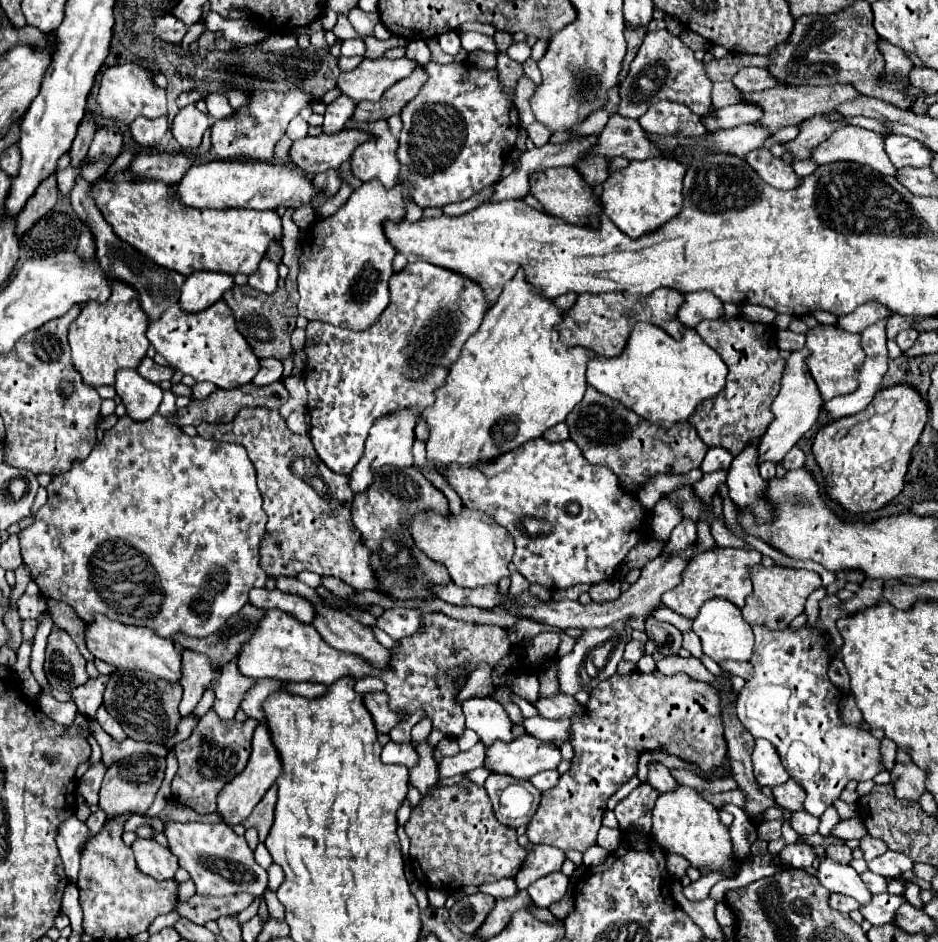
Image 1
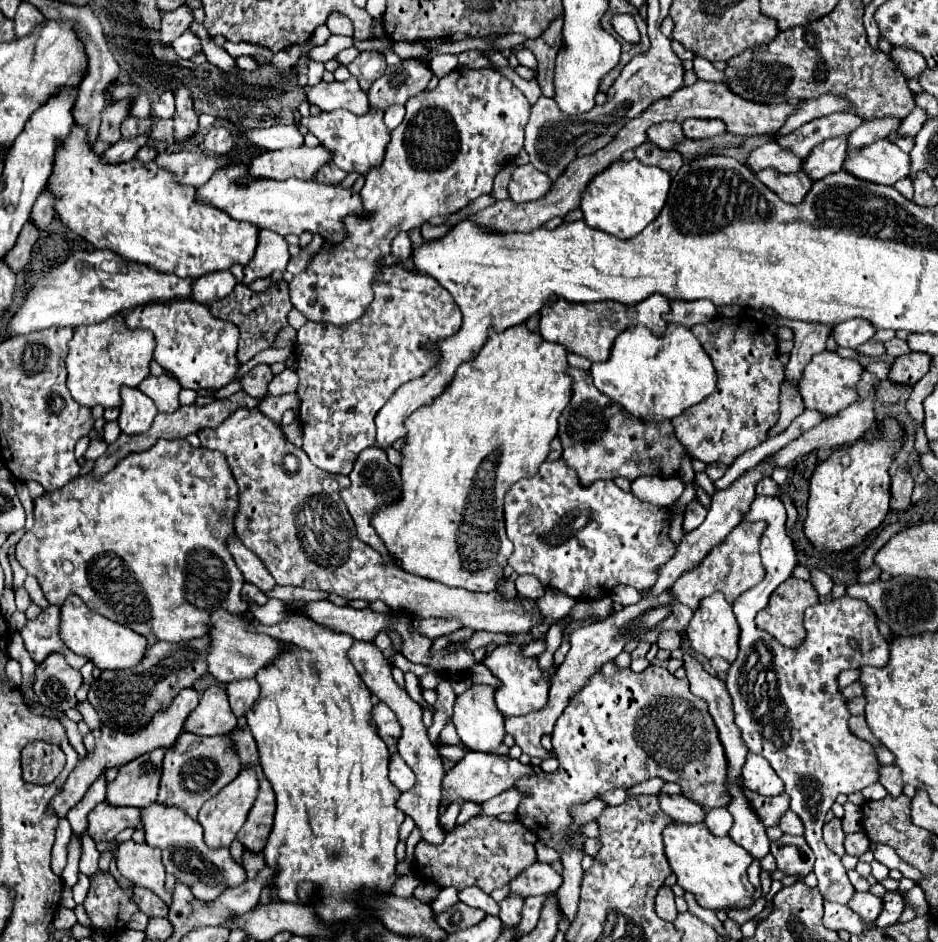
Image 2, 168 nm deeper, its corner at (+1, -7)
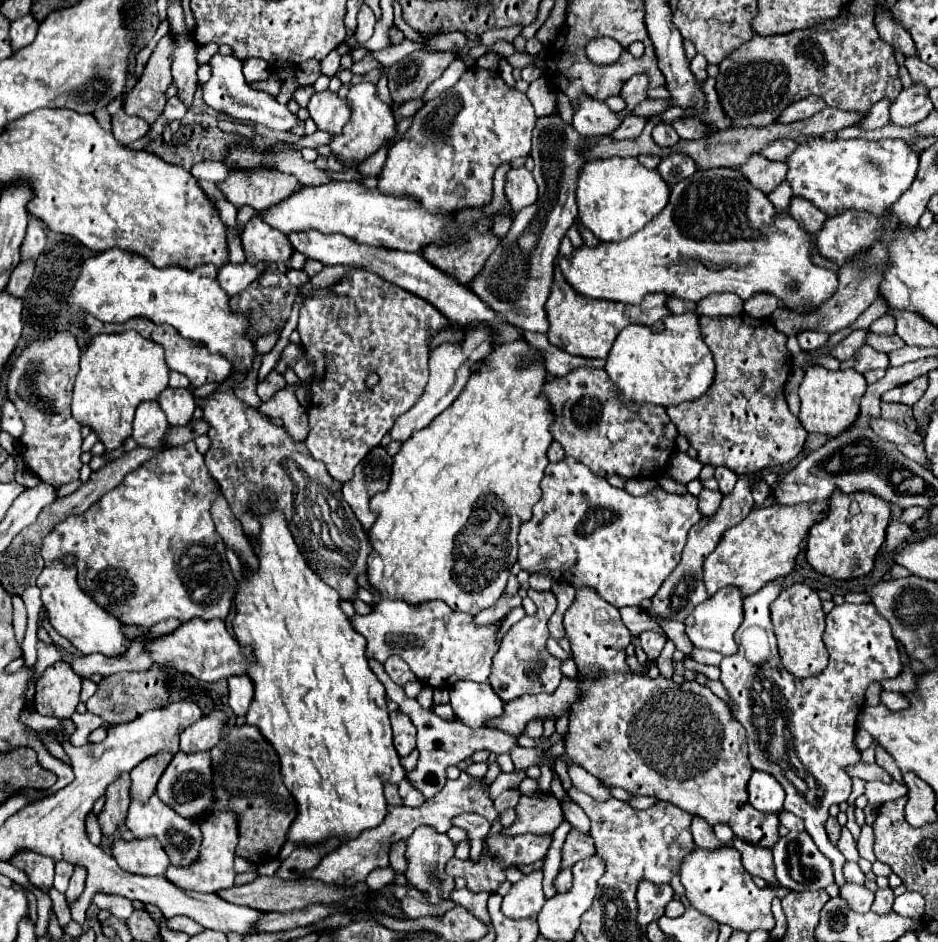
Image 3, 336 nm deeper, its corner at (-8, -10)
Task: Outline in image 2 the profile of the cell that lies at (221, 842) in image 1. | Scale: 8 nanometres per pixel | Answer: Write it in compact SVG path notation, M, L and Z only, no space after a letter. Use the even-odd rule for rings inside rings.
M149 804L141 808L141 822L145 830L145 842L151 846L157 846L163 854L163 866L169 874L173 874L183 884L203 882L209 886L223 886L233 888L239 886L247 874L245 870L233 862L227 848L211 850L207 844L203 844L203 828L197 820L191 820L181 808L167 808L163 804Z

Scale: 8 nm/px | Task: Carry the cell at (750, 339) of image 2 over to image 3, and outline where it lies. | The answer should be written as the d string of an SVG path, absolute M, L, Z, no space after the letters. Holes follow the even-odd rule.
M746 313L736 317L700 317L700 331L704 343L710 347L716 361L716 377L712 387L692 403L680 403L676 407L668 407L668 415L676 425L678 433L688 439L688 443L696 449L698 461L702 465L726 465L732 467L738 475L754 473L770 465L782 465L792 461L802 453L806 431L800 427L796 415L790 413L784 399L784 383L786 383L786 357L788 357L788 373L792 371L792 357L786 349L786 335L776 331L770 319L754 319Z

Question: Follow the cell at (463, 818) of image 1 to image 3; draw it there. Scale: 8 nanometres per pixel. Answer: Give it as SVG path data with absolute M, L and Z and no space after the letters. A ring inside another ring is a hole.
M492 833L486 837L486 847L490 851L490 855L484 855L480 857L480 861L472 861L470 857L468 859L456 859L452 857L448 863L446 863L446 871L448 875L452 875L454 879L456 877L462 877L466 879L466 889L468 891L486 891L486 893L496 893L498 887L506 881L506 867L522 867L522 865L530 865L538 859L544 859L546 857L546 851L552 843L552 837L550 835L532 835L532 833L524 833L524 835L504 835L504 833Z

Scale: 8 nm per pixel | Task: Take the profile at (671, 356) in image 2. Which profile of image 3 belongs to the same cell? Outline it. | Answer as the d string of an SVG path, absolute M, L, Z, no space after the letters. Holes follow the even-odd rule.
M696 313L666 317L666 329L660 333L652 333L646 325L628 325L618 333L604 369L616 385L620 399L632 409L648 403L670 407L694 401L708 391L716 375L712 351L700 337Z

